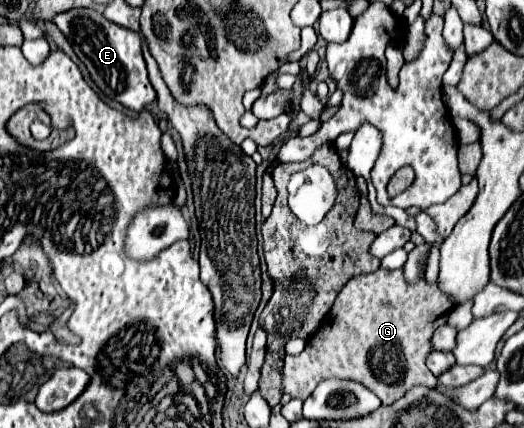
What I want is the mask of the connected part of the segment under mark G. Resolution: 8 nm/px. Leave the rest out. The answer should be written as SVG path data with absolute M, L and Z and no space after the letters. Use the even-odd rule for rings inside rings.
M379 268L371 274L355 276L339 292L333 308L323 318L321 328L307 340L307 348L301 354L285 356L283 392L287 392L291 398L305 400L307 396L311 396L319 382L327 378L347 378L367 386L381 398L383 404L391 404L415 386L433 388L437 384L437 376L433 376L431 370L425 366L427 354L431 352L429 338L435 332L435 328L445 324L451 308L451 298L447 298L437 288L437 284L427 284L425 280L417 284L407 284L401 270Z

